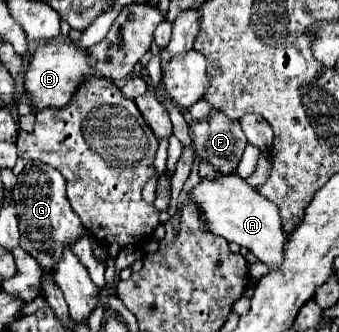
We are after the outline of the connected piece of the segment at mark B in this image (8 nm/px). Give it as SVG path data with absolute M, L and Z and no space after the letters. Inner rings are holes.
M44 41L36 47L36 51L30 55L26 73L24 73L24 89L28 93L32 113L40 113L44 109L54 107L66 107L72 99L76 87L84 81L86 73L94 73L94 69L86 61L86 51L76 49L70 41Z

